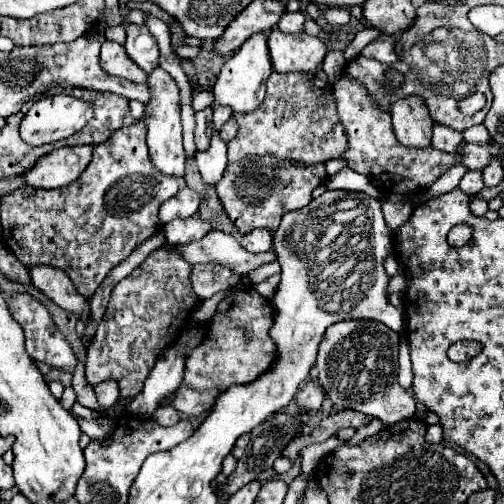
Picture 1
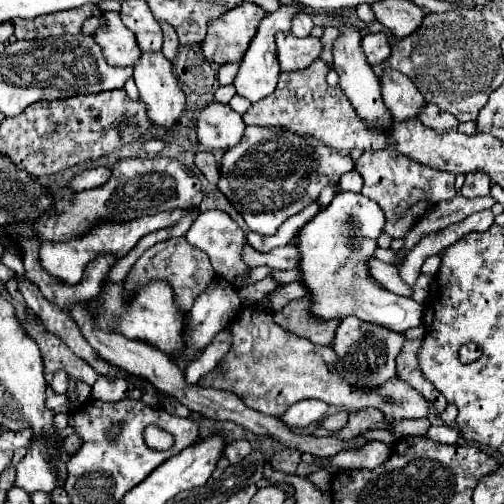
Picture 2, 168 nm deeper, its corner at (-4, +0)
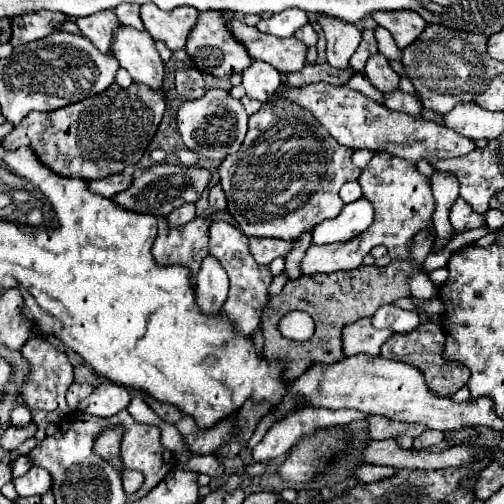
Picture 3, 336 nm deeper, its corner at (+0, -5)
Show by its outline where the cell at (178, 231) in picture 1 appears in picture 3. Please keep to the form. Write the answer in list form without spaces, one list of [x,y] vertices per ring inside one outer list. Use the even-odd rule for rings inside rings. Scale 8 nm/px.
[[[212,222],[208,228],[208,240],[210,240],[210,248],[208,248],[210,256],[214,256],[222,264],[230,280],[230,294],[222,310],[236,334],[250,336],[260,322],[260,308],[268,302],[266,290],[272,282],[272,274],[268,272],[266,266],[256,264],[256,260],[248,252],[248,236],[242,234],[236,226],[228,222]]]

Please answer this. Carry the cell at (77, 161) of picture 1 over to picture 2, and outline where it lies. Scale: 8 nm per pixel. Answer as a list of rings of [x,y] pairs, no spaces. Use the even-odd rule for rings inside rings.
[[[96,167],[96,169],[86,169],[80,175],[74,177],[74,181],[68,185],[72,191],[86,191],[86,189],[96,189],[104,185],[112,177],[112,171],[108,167]]]

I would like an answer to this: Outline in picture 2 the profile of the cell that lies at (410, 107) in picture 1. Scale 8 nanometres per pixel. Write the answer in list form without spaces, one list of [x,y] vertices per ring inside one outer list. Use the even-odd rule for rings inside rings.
[[[384,69],[384,75],[380,77],[380,91],[388,111],[396,121],[416,117],[426,103],[416,85],[394,69]]]

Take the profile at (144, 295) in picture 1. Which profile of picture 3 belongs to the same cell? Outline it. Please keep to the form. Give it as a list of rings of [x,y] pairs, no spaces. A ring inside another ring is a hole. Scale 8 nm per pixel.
[[[158,218],[158,236],[152,246],[152,256],[158,266],[184,266],[190,272],[194,284],[202,260],[208,256],[208,232],[210,220],[196,218],[180,228],[168,228],[164,218]]]

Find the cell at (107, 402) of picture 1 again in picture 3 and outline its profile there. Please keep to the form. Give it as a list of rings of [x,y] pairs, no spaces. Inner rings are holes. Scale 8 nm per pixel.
[[[102,380],[102,384],[98,388],[94,388],[94,392],[80,404],[80,410],[94,414],[94,416],[114,416],[120,410],[126,410],[126,406],[130,404],[130,392],[120,386],[120,384],[112,384],[110,380]]]

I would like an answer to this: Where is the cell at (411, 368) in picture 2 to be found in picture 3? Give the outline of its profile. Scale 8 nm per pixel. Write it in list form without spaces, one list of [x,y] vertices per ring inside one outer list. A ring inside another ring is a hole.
[[[428,320],[428,322],[422,322],[416,330],[408,332],[408,334],[394,334],[382,346],[382,356],[418,368],[428,384],[428,390],[432,390],[436,396],[452,396],[468,382],[468,368],[464,368],[464,364],[458,364],[458,362],[452,362],[452,364],[444,362],[442,360],[442,346],[444,346],[442,328]]]

